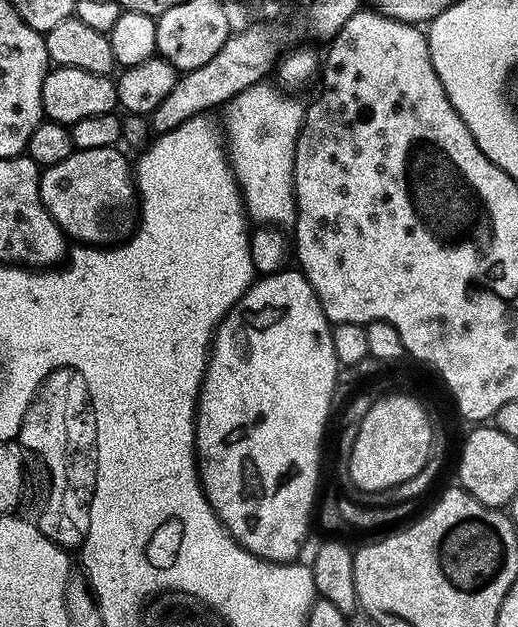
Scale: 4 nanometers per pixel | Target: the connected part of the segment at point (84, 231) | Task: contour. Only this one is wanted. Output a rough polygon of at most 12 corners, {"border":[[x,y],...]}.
{"border":[[113,146],[41,171],[62,233],[105,247],[135,225],[136,178]]}

